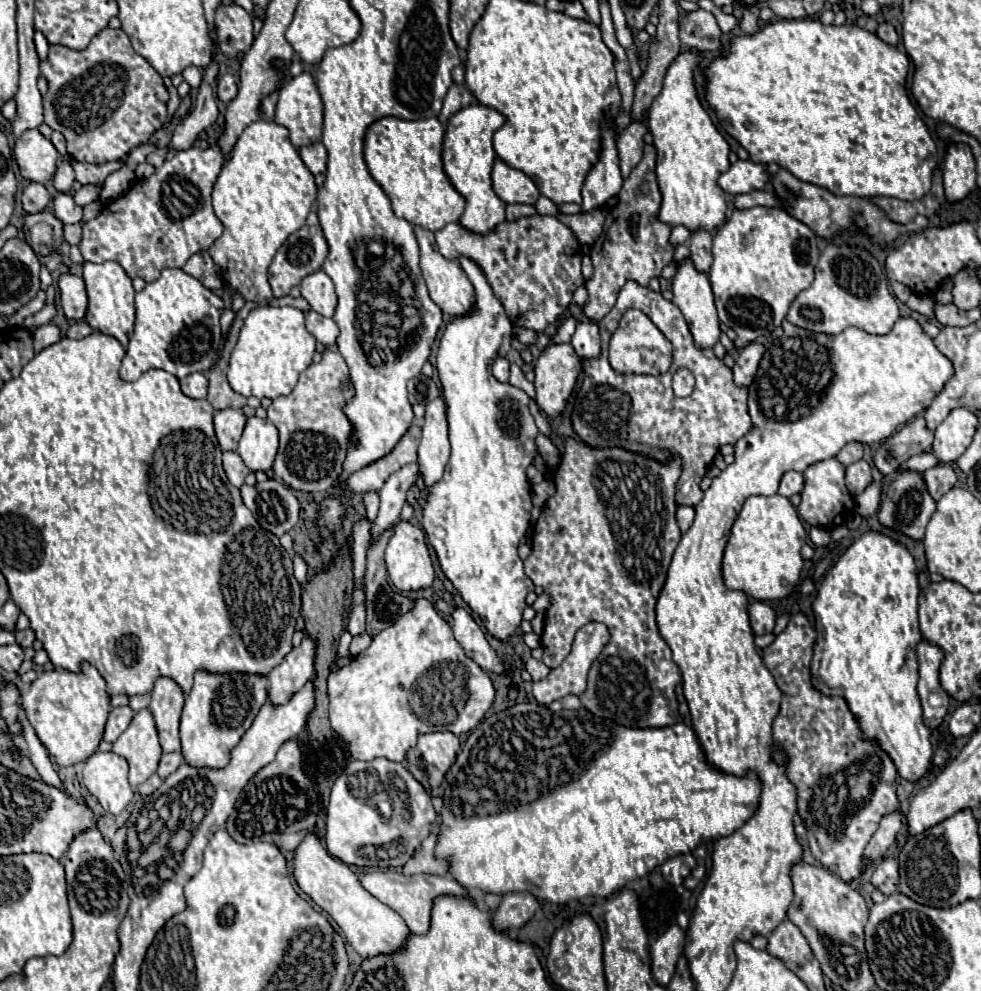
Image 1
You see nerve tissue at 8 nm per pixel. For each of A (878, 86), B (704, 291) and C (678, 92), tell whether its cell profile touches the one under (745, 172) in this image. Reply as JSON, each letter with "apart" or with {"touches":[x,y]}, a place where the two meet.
{"A":{"touches":[757,162]},"B":"apart","C":{"touches":[719,176]}}

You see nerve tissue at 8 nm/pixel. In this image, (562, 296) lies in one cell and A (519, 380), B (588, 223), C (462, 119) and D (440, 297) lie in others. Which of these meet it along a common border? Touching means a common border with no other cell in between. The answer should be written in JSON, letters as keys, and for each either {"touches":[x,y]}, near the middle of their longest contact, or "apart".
{"A":"apart","B":{"touches":[570,230]},"C":{"touches":[480,232]},"D":{"touches":[439,250]}}

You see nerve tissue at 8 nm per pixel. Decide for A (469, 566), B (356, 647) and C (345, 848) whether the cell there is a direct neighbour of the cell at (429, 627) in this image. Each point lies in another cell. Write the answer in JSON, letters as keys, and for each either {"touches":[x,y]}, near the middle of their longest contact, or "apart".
{"A":"apart","B":{"touches":[364,649]},"C":{"touches":[377,758]}}

